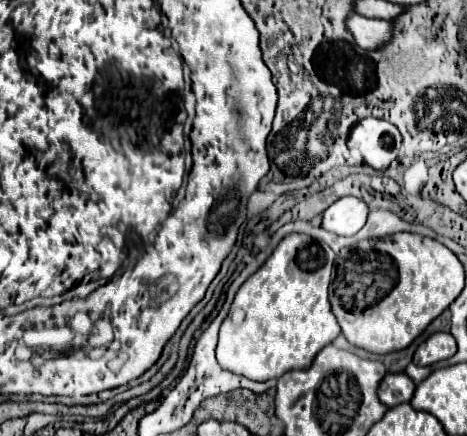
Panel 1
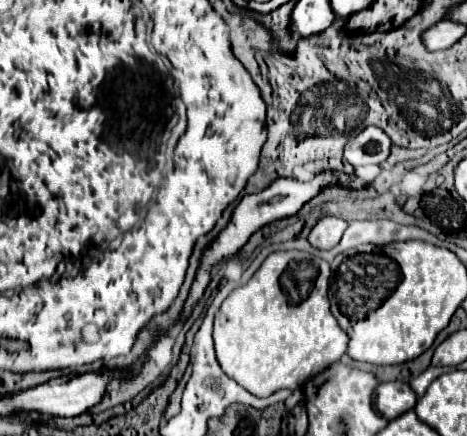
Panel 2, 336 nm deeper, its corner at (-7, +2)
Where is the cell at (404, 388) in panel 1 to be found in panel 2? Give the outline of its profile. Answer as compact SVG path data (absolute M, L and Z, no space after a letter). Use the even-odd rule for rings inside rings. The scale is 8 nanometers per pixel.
M381 382L377 386L377 410L387 416L387 420L393 420L395 416L401 416L403 412L409 412L417 404L417 394L407 382Z

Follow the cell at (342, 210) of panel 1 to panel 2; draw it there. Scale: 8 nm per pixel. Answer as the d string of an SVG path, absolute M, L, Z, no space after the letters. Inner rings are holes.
M325 216L313 226L313 230L309 232L309 240L315 248L329 250L329 248L333 248L341 242L343 232L347 230L347 226L349 226L349 222L343 220L343 218Z

